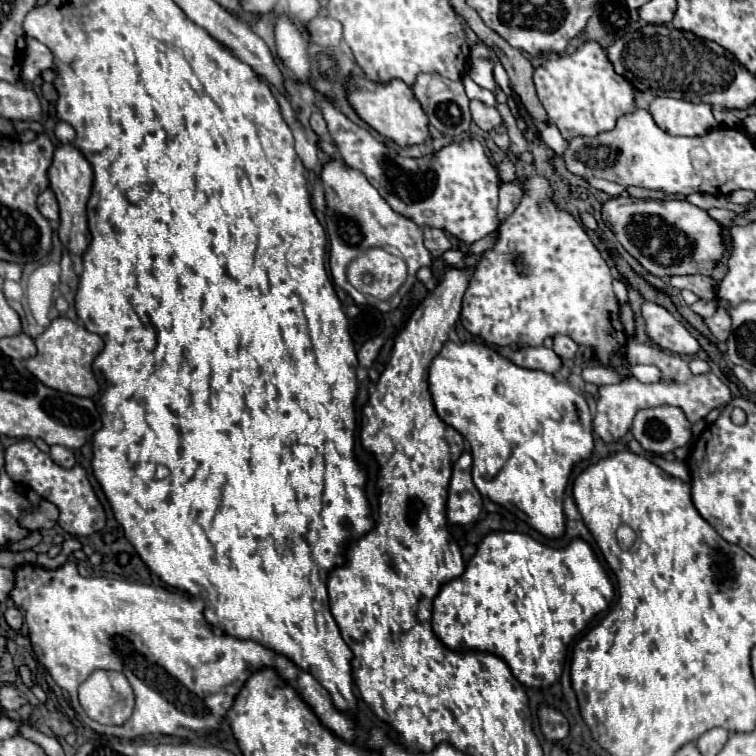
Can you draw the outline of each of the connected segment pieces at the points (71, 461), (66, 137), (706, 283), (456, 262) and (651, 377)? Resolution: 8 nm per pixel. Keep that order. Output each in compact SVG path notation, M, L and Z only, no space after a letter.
M51 445L51 459L53 459L57 465L65 467L65 469L71 469L71 467L75 465L75 457L73 457L71 449L61 447L61 445Z
M61 121L61 123L57 123L57 127L55 127L55 135L57 135L57 139L59 139L61 143L73 143L73 139L75 139L75 129L71 129L69 123Z
M687 275L687 277L671 277L669 283L677 289L693 291L701 299L715 299L717 295L717 281L709 275Z
M450 249L444 252L441 258L445 260L445 262L449 266L457 268L465 267L463 263L463 253L461 253L461 251L459 251L458 249Z
M629 365L631 375L641 383L655 383L661 379L661 371L655 365Z

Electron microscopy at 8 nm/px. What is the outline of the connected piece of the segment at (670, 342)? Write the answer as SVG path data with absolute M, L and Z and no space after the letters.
M645 303L641 305L641 317L645 321L645 333L651 343L663 351L671 351L675 355L693 357L699 351L697 339L661 305Z

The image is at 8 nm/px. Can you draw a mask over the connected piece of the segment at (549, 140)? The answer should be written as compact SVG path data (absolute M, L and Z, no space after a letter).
M547 123L543 129L541 129L541 139L555 151L555 155L563 155L565 149L567 149L567 141L561 137L559 129L555 129L555 125Z

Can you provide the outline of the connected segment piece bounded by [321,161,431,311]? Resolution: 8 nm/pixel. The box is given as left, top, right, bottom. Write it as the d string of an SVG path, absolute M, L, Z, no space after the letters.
M329 161L321 171L321 181L323 181L323 187L325 187L325 199L327 199L325 221L327 221L327 235L329 235L329 241L331 241L329 267L331 267L333 281L341 289L345 289L357 305L373 305L373 307L379 307L383 311L393 309L397 297L393 301L377 301L373 297L359 293L347 281L347 265L371 247L385 247L385 245L397 247L399 253L403 255L407 267L409 267L407 283L399 291L399 295L403 295L415 283L415 273L421 267L431 265L431 253L423 245L423 229L419 225L415 225L411 219L405 219L399 213L395 213L387 205L387 201L383 201L383 197L377 193L377 189L357 169L349 169L349 167L341 165L339 161Z

